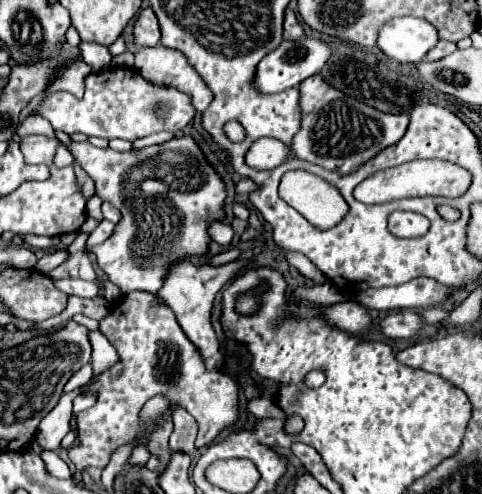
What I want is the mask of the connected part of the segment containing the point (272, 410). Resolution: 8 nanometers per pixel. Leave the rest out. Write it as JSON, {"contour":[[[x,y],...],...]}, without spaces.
{"contour":[[[257,397],[255,399],[249,399],[247,401],[247,409],[255,415],[255,417],[283,417],[281,409],[279,407],[273,407],[273,401],[269,397]]]}

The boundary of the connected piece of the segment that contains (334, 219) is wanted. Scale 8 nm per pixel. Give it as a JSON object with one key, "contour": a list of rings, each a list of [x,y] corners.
{"contour":[[[287,171],[281,179],[279,195],[319,229],[329,229],[347,215],[347,203],[341,193],[307,171]]]}

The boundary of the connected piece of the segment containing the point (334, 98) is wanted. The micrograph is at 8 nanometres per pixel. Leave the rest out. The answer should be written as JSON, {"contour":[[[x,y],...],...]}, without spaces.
{"contour":[[[319,75],[305,79],[299,85],[299,91],[303,123],[299,133],[293,137],[291,145],[283,145],[283,153],[297,153],[299,159],[317,163],[323,169],[341,169],[343,173],[351,173],[353,169],[365,165],[365,161],[375,157],[381,149],[399,141],[407,131],[409,117],[405,113],[381,113],[379,109],[373,109],[357,101],[355,97],[345,97],[345,93],[333,89]]]}

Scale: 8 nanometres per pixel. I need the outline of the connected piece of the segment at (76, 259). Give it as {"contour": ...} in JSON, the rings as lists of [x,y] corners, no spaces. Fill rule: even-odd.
{"contour":[[[79,233],[77,239],[67,247],[69,257],[47,275],[55,277],[55,279],[87,279],[87,281],[97,279],[93,265],[91,265],[91,259],[87,257],[85,243],[87,243],[87,235]]]}

